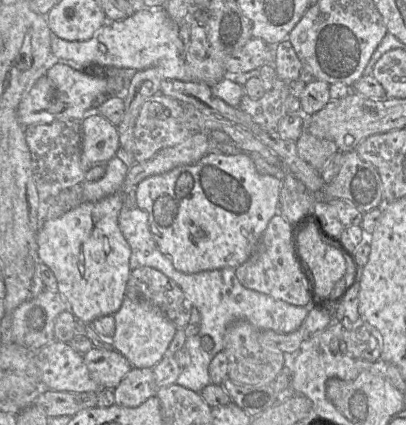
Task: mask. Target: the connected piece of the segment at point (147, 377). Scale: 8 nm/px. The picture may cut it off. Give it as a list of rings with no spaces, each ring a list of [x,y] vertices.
[[[134,368],[113,389],[115,404],[133,408],[156,395],[158,387],[152,368]]]

